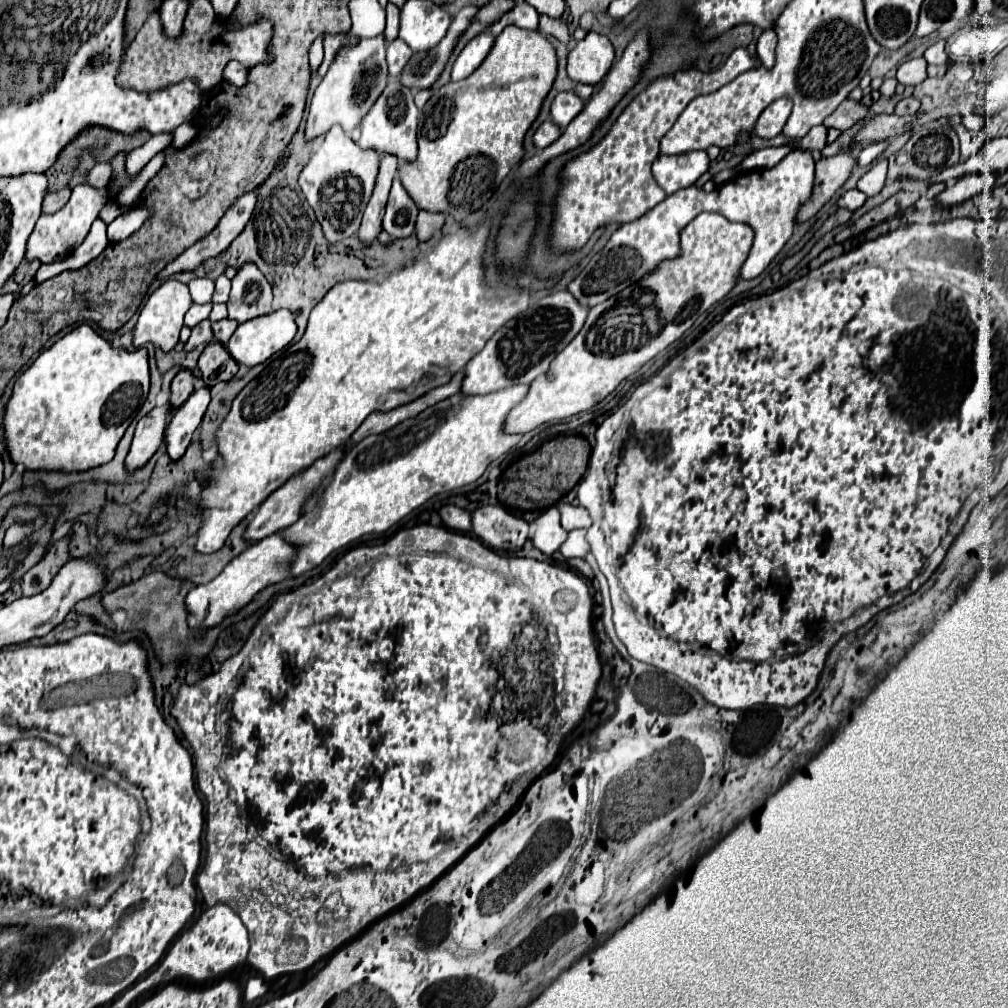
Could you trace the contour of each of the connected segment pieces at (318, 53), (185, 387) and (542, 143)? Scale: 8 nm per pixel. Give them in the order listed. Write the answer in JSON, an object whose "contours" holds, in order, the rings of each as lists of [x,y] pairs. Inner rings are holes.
{"contours":[[[[317,38],[309,50],[309,58],[311,58],[311,72],[315,74],[317,68],[321,66],[321,60],[323,60],[323,44],[321,44],[323,38]]],[[[181,370],[175,380],[171,382],[171,398],[169,398],[169,406],[171,410],[173,408],[179,408],[193,392],[193,384],[195,384],[195,376],[189,372],[189,370]]],[[[553,120],[543,122],[543,124],[537,128],[535,136],[533,136],[537,150],[543,150],[543,148],[547,148],[549,144],[553,144],[553,142],[561,136],[561,132],[563,132],[563,130],[561,130]]]]}

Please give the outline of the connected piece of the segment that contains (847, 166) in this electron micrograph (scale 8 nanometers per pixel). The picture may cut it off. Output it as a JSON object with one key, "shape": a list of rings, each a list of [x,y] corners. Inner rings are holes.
{"shape":[[[843,152],[817,162],[813,196],[809,196],[809,200],[803,204],[801,212],[797,212],[797,224],[813,218],[821,210],[821,206],[845,184],[853,166],[855,166],[855,158],[851,154],[843,154]]]}

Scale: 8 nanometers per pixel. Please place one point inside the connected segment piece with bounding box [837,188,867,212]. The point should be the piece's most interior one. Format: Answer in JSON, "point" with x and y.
{"point":[853,199]}

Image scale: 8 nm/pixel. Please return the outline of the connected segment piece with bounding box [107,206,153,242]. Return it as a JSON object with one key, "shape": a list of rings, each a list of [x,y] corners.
{"shape":[[[131,208],[125,214],[121,214],[119,218],[115,218],[109,226],[107,226],[107,234],[111,242],[121,242],[125,238],[129,238],[133,232],[137,232],[141,228],[141,224],[145,224],[145,220],[149,220],[153,212],[149,212],[149,208]]]}

